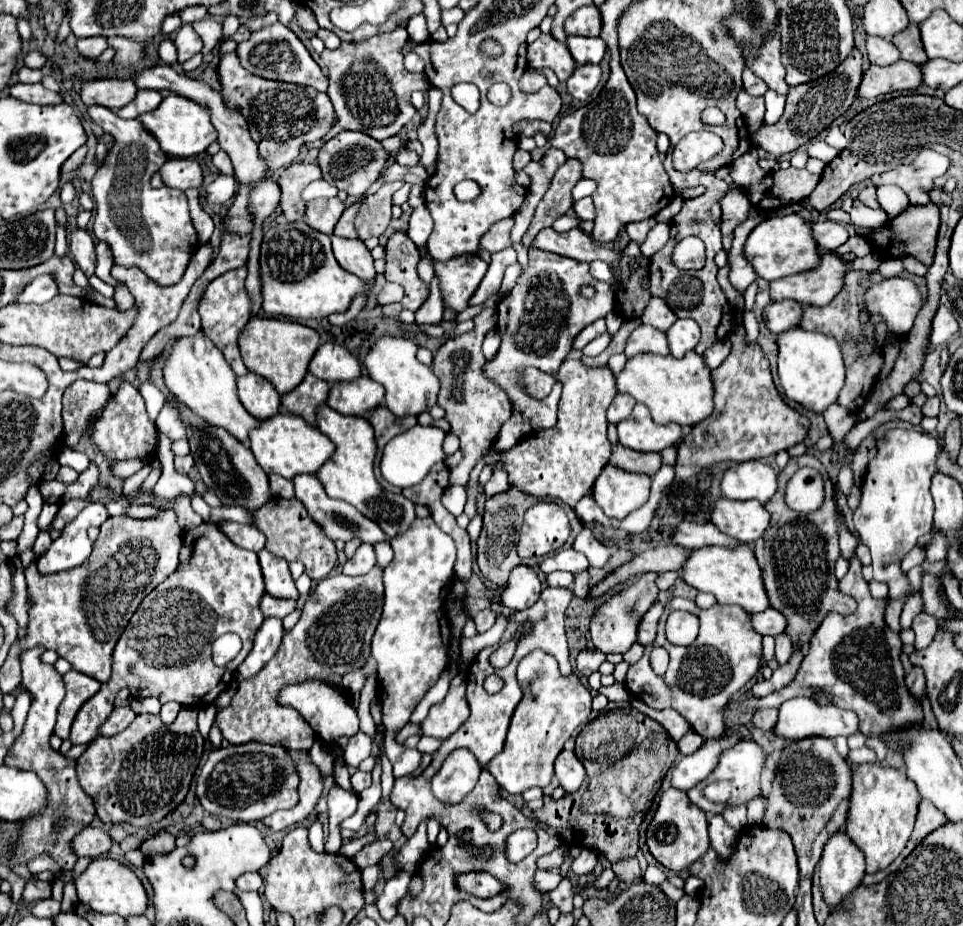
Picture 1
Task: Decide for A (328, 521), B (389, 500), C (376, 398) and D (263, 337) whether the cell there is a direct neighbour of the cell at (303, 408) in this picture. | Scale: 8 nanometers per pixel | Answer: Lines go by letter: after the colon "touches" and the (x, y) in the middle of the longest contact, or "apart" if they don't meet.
A: apart
B: touches (316, 413)
C: touches (328, 394)
D: touches (296, 386)

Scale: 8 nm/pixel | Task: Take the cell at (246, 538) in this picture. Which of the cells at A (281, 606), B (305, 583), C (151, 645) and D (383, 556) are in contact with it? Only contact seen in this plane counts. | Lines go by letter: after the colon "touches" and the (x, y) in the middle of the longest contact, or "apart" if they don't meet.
A: apart
B: apart
C: touches (234, 542)
D: apart

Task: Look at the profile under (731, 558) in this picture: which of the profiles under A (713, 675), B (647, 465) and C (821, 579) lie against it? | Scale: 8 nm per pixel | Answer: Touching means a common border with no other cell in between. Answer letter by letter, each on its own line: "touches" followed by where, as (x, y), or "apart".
A: touches (735, 604)
B: apart
C: touches (761, 574)

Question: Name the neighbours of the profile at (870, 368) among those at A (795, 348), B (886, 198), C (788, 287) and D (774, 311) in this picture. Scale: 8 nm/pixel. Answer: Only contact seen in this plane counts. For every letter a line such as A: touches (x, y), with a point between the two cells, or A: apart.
A: touches (839, 350)
B: apart
C: touches (840, 290)
D: touches (801, 315)

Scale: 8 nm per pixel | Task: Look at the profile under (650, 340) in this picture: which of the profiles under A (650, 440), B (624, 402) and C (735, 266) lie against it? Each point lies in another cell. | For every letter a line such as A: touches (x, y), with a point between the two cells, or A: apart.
A: apart
B: apart
C: apart

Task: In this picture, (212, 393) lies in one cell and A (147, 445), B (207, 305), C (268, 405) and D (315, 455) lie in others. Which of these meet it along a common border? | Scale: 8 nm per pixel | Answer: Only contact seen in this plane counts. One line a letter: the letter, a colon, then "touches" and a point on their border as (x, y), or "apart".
A: apart
B: touches (220, 352)
C: touches (243, 404)
D: touches (251, 430)

